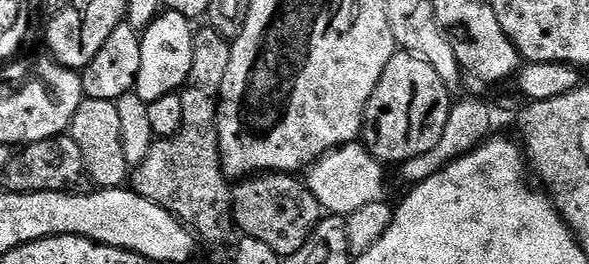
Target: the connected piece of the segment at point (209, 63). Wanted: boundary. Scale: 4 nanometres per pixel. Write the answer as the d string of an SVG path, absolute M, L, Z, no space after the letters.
M202 26L193 36L193 56L191 57L191 73L188 86L180 92L183 101L183 125L170 139L154 138L150 152L138 167L132 168L131 187L138 191L147 201L167 209L181 223L185 224L202 244L225 243L229 234L234 234L233 222L233 187L225 170L221 168L219 153L219 133L217 132L217 110L221 104L223 77L227 73L227 65L233 52L230 40L223 38L214 27Z

